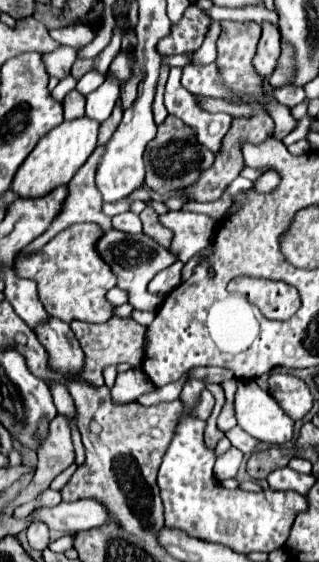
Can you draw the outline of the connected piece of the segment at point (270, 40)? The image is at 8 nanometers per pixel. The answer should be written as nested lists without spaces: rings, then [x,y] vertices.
[[[262,24],[262,38],[258,42],[258,52],[254,56],[254,68],[266,80],[278,66],[280,58],[280,32],[272,24]]]

